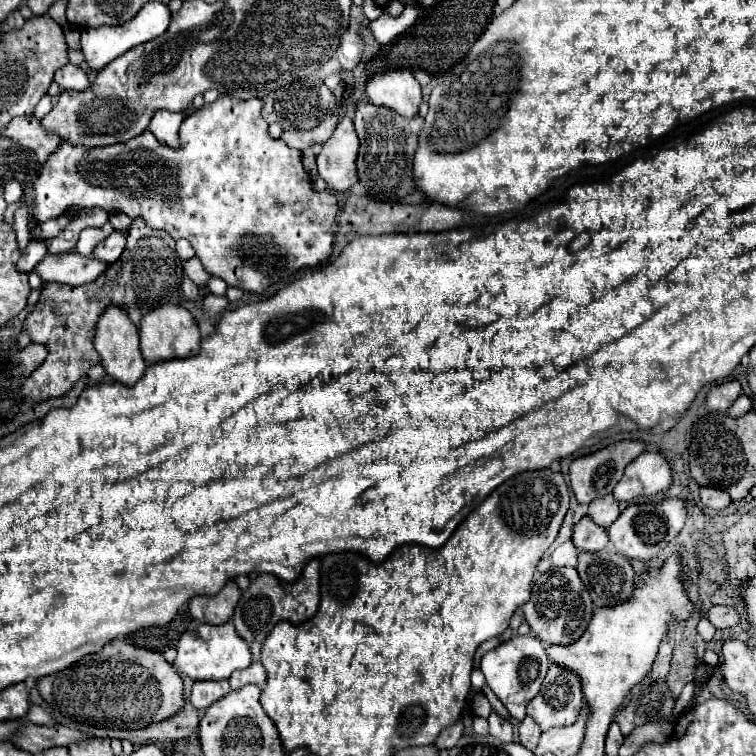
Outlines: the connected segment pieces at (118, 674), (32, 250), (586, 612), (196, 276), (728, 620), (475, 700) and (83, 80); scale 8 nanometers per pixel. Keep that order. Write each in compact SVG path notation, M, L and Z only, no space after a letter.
M111 640L101 652L89 654L57 674L39 678L37 690L51 708L97 738L113 738L111 730L115 728L143 728L165 720L183 706L183 682L173 664L163 654L125 640Z
M33 240L27 246L27 252L17 262L17 272L31 272L35 268L35 264L39 264L39 260L43 260L45 254L47 254L47 246L39 240Z
M553 568L537 576L531 592L531 600L521 606L527 624L531 626L533 636L537 636L545 644L567 646L579 640L579 636L589 626L593 618L593 604L585 592L585 586L575 568Z
M193 256L193 258L187 260L187 262L183 262L183 270L185 270L185 274L187 274L197 286L205 286L207 280L209 280L209 276L207 276L207 272L203 270L203 266L201 266L201 262L199 262L197 256Z
M711 606L709 612L707 612L707 620L719 628L719 630L725 630L725 628L731 628L735 624L739 624L741 616L731 608L731 606Z
M471 694L471 704L473 704L473 710L475 710L477 716L489 718L489 714L491 714L491 704L489 704L489 700L487 700L483 694Z
M65 64L63 68L59 68L55 72L55 82L63 90L77 90L77 92L83 92L89 86L89 78L87 78L85 70L75 64Z

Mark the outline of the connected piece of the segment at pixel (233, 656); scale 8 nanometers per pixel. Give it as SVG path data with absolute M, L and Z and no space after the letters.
M233 622L213 626L213 624L199 624L193 630L187 630L177 644L177 658L175 666L181 674L189 676L191 680L227 680L231 672L243 670L251 666L253 654L249 644L235 632Z

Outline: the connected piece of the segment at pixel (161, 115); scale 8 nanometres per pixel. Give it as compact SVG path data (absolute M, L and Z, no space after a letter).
M157 110L155 116L151 118L151 124L149 124L149 130L155 134L155 138L159 138L161 142L165 144L171 144L171 146L179 146L179 138L177 138L177 132L179 132L179 126L183 122L183 114L179 112L169 112L169 110Z

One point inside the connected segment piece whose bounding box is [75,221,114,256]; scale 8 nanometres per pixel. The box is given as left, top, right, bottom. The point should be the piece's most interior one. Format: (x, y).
(89, 237)

